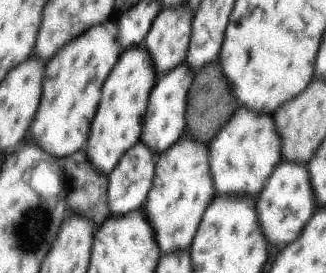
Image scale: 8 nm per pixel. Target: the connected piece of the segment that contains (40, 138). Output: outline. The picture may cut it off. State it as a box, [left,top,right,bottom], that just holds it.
[32,21,124,159]

